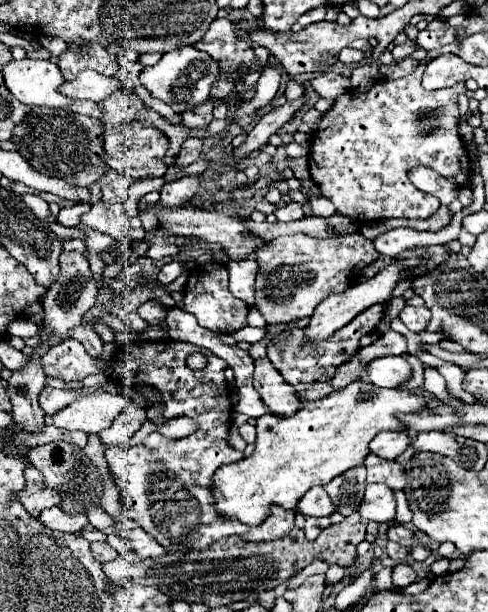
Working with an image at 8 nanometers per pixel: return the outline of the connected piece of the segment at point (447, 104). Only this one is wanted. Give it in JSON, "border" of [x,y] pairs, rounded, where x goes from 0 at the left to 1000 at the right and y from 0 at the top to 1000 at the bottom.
{"border":[[[861,103],[848,119],[811,132],[770,132],[758,149],[709,149],[697,155],[680,178],[660,188],[656,211],[639,227],[635,250],[635,289],[656,306],[660,319],[689,335],[697,351],[717,355],[730,364],[742,364],[742,355],[762,358],[873,358],[889,351],[904,332],[887,319],[871,317],[861,309],[840,309],[836,279],[852,270],[873,270],[930,302],[951,302],[963,292],[963,263],[951,243],[951,234],[939,221],[939,155],[955,152],[951,136],[939,136],[922,145],[873,149],[861,139],[873,103]]]}

